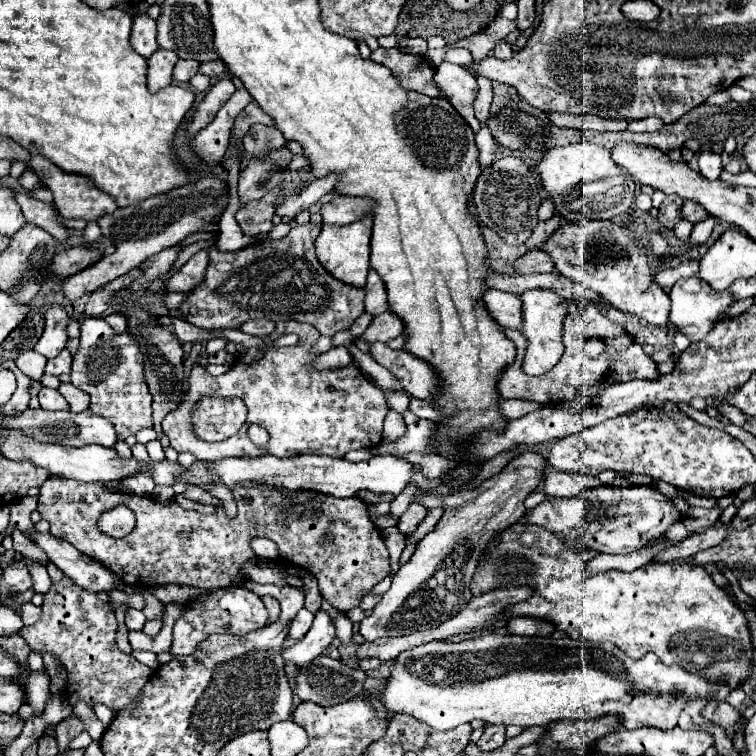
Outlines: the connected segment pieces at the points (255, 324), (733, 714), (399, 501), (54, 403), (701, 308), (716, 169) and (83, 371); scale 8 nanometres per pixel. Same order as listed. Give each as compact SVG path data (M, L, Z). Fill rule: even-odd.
M268 318L248 320L240 330L246 332L246 334L254 334L254 336L268 336L268 334L272 334L276 330L276 322L272 322Z
M708 702L706 708L702 710L702 716L710 722L720 724L722 728L730 730L742 716L736 708L732 708L728 702Z
M408 484L396 498L394 498L394 502L392 502L392 508L390 508L390 514L394 514L394 516L402 516L406 510L408 510L408 506L410 506L410 502L414 500L414 494L416 494L416 484Z
M42 388L38 398L40 398L40 408L44 410L68 410L68 402L54 388Z
M698 276L692 278L680 278L670 292L670 300L672 300L672 310L670 310L670 324L678 326L684 334L688 334L692 338L692 342L700 342L708 336L708 332L716 326L716 322L724 320L726 310L730 308L732 300L732 290L724 290L724 292L716 292L708 282L704 282Z
M702 150L702 152L700 152L698 166L700 166L700 174L706 176L708 180L720 178L720 172L724 170L724 166L722 166L722 156L720 156L720 154L714 154L714 152L710 152L710 150Z
M104 318L82 320L80 348L74 356L70 382L90 394L90 410L112 422L118 440L126 440L144 428L152 428L152 394L144 376L144 354L130 332L116 334Z

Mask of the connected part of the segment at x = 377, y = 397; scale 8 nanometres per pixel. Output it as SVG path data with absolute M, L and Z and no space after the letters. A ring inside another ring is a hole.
M284 322L284 334L288 332L298 332L300 342L296 346L288 348L252 348L248 354L236 358L226 374L220 376L210 376L204 368L194 366L190 374L190 390L184 400L184 404L176 410L170 412L162 420L162 430L170 438L170 446L176 452L190 452L198 460L218 460L226 456L260 456L260 454L274 454L280 458L286 456L296 456L296 454L324 454L332 458L344 458L346 452L350 450L360 450L360 448L374 448L382 440L382 422L388 414L388 404L380 388L374 386L366 376L356 366L346 366L340 370L328 370L328 372L318 372L308 368L310 362L314 362L314 356L310 354L310 348L318 340L320 332L312 328L310 324L300 324L300 322ZM204 396L238 396L240 400L246 402L248 406L248 420L244 422L244 428L236 432L232 438L224 442L204 442L192 432L192 408L196 402L200 402ZM252 424L260 424L266 428L270 434L268 446L256 446L248 438L248 428Z

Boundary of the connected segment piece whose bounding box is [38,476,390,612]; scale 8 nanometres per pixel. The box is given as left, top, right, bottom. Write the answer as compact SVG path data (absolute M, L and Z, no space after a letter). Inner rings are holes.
M50 476L40 486L38 512L50 522L50 532L56 538L70 542L88 558L98 560L128 586L148 588L176 582L210 590L240 584L244 580L240 572L242 564L256 556L250 548L252 538L276 542L280 558L314 574L322 598L340 612L356 608L360 598L390 574L388 550L382 534L358 496L334 498L318 492L288 492L256 486L236 488L234 500L238 504L238 514L234 520L228 520L224 506L216 506L216 512L212 514L202 514L184 510L176 502L162 504L152 500L152 496L108 490L102 482L80 484L76 480ZM118 504L144 508L134 510L134 532L116 540L98 530L96 518ZM324 534L332 534L332 542L322 544Z

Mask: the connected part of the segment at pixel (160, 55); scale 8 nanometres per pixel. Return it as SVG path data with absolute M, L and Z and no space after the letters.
M156 50L148 58L148 90L158 92L172 84L172 68L178 62L178 56L172 50Z

